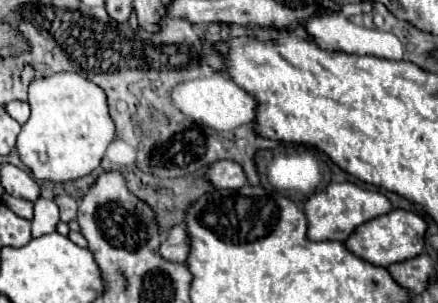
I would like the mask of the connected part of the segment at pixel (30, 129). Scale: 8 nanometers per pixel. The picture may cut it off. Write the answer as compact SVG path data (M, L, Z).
M57 73L47 79L37 79L29 85L29 105L31 105L31 117L21 127L21 133L17 137L17 153L21 161L33 171L35 179L65 183L85 177L101 165L101 159L109 143L115 139L117 131L109 115L107 95L103 89L99 89L99 85L87 81L85 77L79 77L77 73Z

